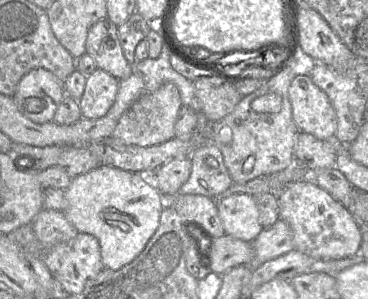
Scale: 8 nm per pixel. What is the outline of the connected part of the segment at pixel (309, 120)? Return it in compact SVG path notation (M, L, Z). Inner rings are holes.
M297 75L288 90L292 118L301 132L333 141L337 115L327 96L308 75Z

